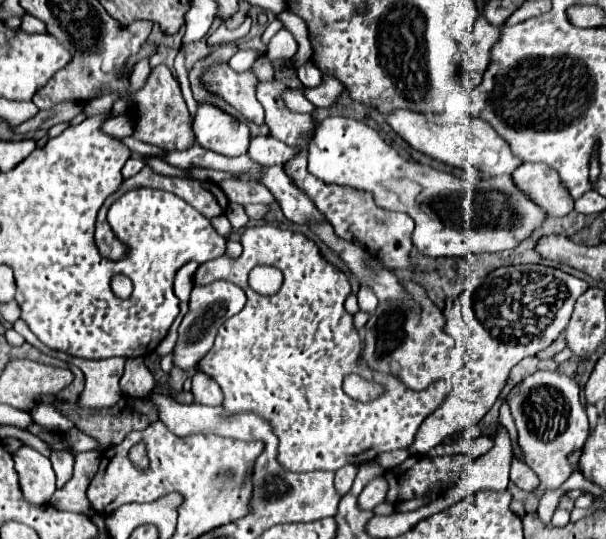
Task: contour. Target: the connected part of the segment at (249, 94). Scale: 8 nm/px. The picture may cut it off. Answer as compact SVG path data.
M214 65L204 77L206 87L222 95L234 109L238 109L248 121L258 125L264 123L264 111L254 95L256 77L250 71L236 73L228 65Z

